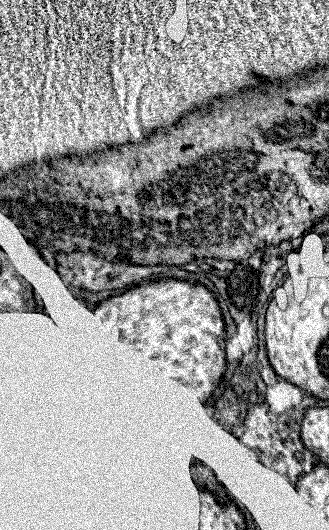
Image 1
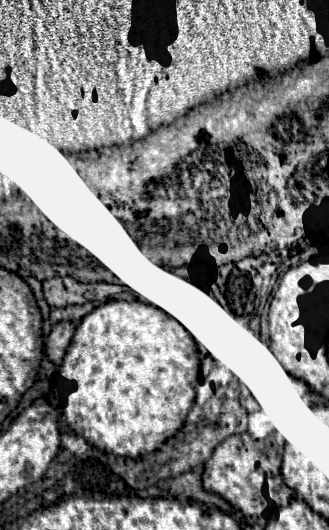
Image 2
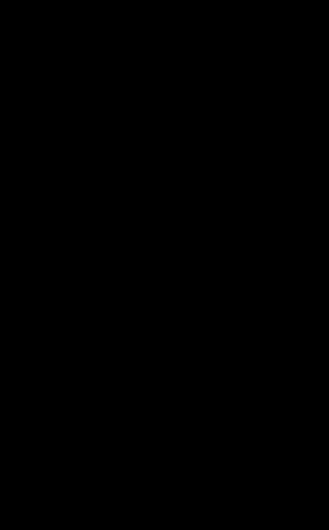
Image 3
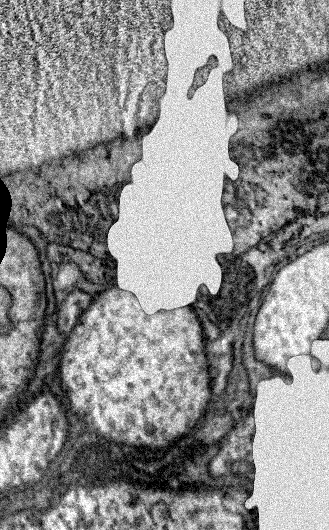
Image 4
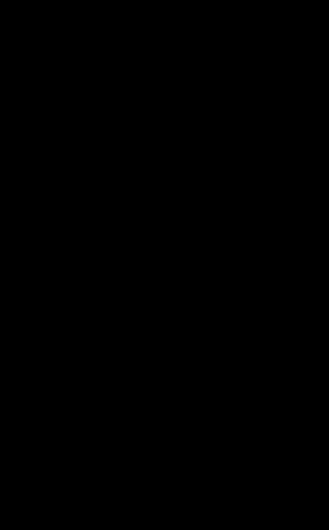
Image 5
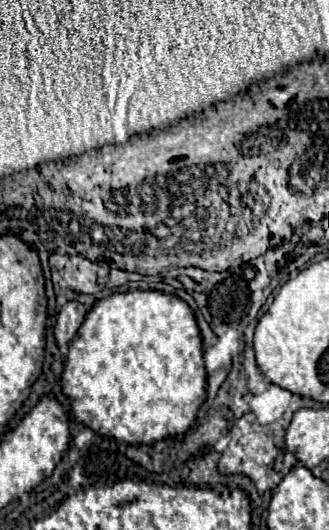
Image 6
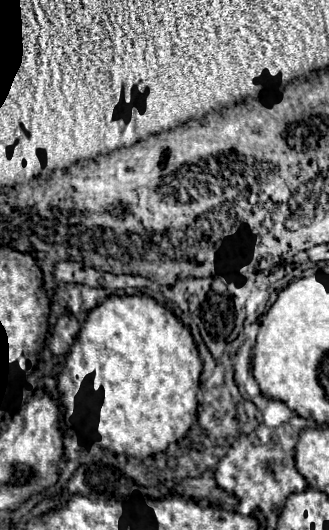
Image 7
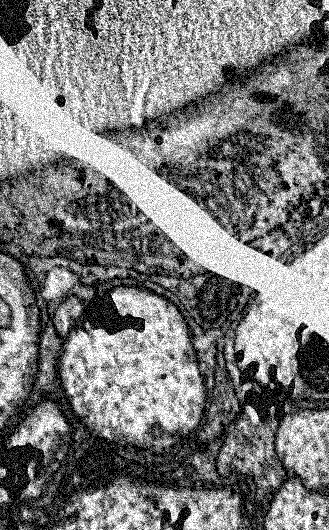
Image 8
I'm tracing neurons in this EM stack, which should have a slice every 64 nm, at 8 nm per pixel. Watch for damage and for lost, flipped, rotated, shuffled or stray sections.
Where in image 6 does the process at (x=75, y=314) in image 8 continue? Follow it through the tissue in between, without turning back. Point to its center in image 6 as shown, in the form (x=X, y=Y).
(x=69, y=322)

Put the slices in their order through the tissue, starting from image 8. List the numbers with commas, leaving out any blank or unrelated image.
8, 4, 6, 1, 2, 7

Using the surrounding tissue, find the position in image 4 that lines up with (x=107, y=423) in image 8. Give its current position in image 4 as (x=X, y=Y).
(x=107, y=416)

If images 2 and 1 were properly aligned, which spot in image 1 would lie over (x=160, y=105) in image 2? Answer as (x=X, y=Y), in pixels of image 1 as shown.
(x=150, y=114)

